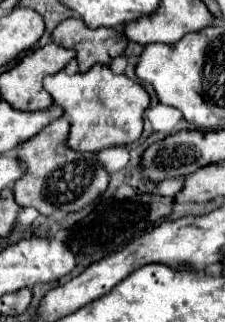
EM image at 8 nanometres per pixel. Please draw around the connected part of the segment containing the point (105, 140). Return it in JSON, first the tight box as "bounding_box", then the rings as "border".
{"bounding_box":[44,65,150,151],"border":[[[96,65],[86,73],[74,73],[74,75],[68,75],[66,71],[58,71],[44,79],[44,89],[54,97],[54,103],[58,103],[64,109],[64,117],[68,119],[68,123],[72,123],[68,135],[68,147],[76,151],[102,151],[114,145],[128,145],[142,135],[144,113],[150,105],[150,95],[138,81],[126,75],[112,73],[108,65]]]}

